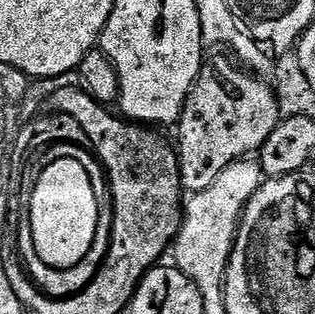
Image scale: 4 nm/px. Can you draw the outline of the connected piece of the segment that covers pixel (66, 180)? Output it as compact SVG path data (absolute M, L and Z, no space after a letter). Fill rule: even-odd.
M52 158L50 164L37 172L31 203L28 206L35 253L46 267L66 270L84 260L92 247L97 231L97 203L90 180L89 166L83 161Z

